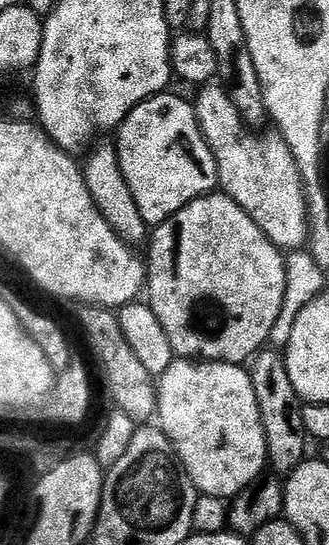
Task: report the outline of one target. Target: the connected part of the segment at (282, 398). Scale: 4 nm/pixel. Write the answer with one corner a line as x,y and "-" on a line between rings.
263,349
253,359
250,378
252,388
256,388
256,400
262,413
269,469
275,475
288,476
307,457
308,439
304,428
304,416
302,415
303,403
298,397
296,388
292,388
292,380
288,376
283,351
270,349

